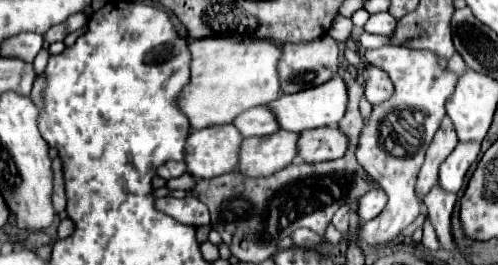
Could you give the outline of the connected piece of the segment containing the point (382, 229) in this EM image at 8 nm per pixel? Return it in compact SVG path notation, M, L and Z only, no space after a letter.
M387 45L381 49L369 49L365 59L381 69L385 69L393 81L393 97L385 103L373 105L373 111L359 135L357 161L371 179L387 193L389 201L385 209L371 221L361 225L359 241L369 247L389 245L399 237L399 233L413 223L413 219L423 211L423 201L417 199L417 191L411 173L411 161L421 163L433 135L437 133L441 119L445 117L445 103L453 95L459 75L447 71L447 61L437 59L433 51L409 51L409 47Z

